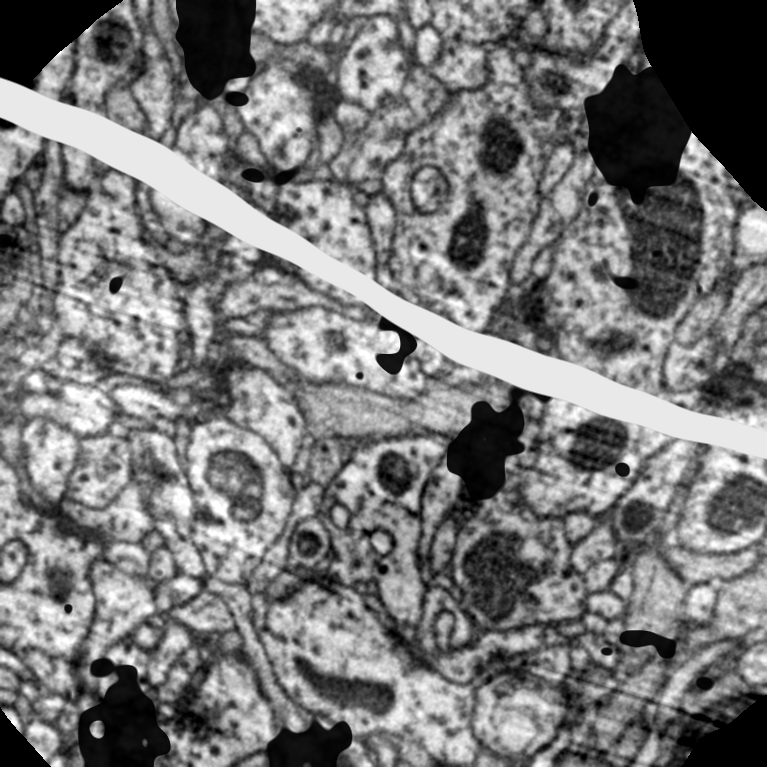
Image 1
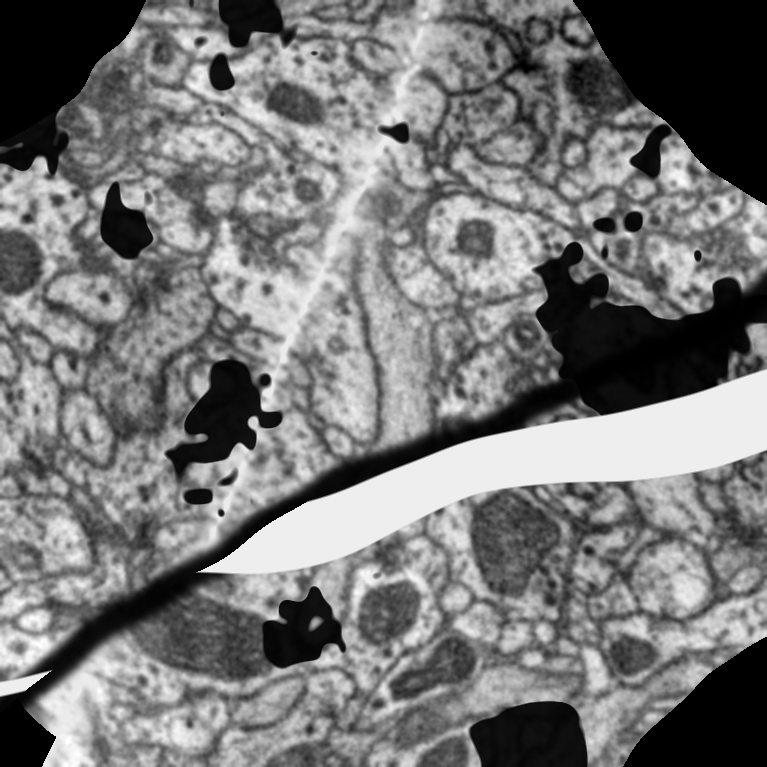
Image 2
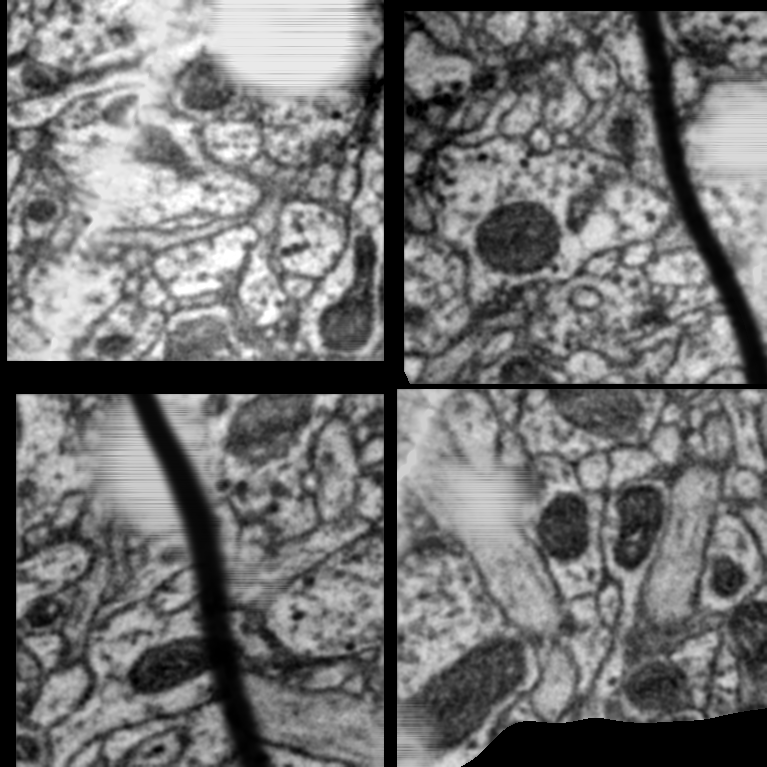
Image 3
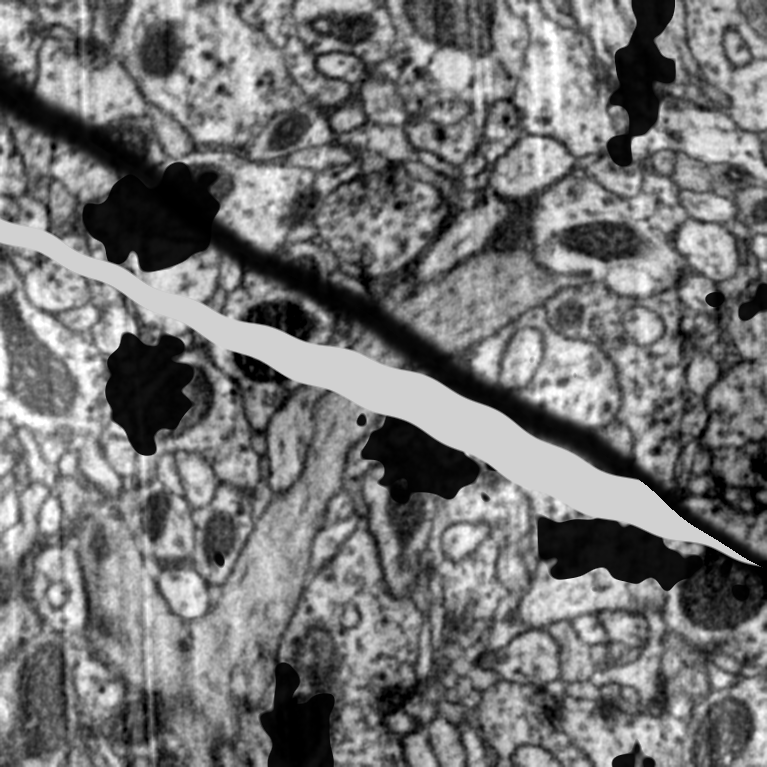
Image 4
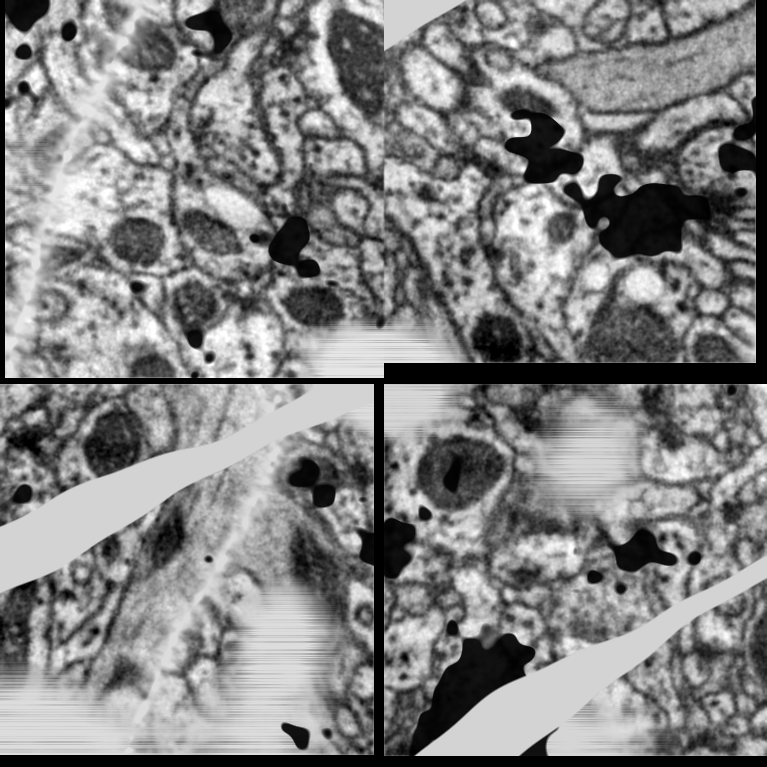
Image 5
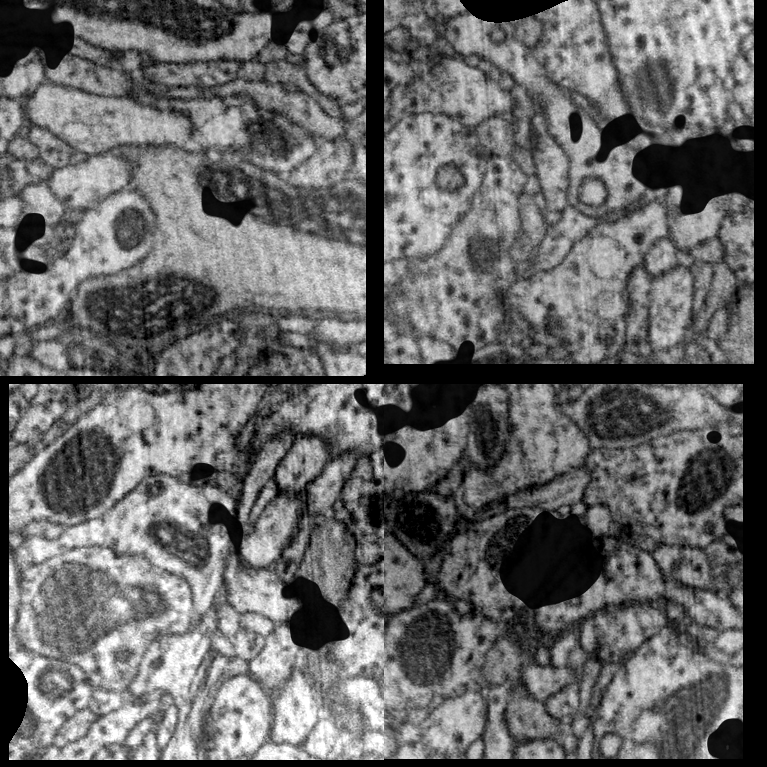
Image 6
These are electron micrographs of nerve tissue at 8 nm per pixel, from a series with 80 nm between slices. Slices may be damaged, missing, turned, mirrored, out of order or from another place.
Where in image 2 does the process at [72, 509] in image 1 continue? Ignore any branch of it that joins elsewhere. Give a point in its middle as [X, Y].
[517, 146]

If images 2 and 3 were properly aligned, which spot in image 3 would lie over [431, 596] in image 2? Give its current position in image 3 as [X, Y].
[583, 482]

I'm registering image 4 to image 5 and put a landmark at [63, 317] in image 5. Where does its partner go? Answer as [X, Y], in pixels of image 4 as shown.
[263, 85]

